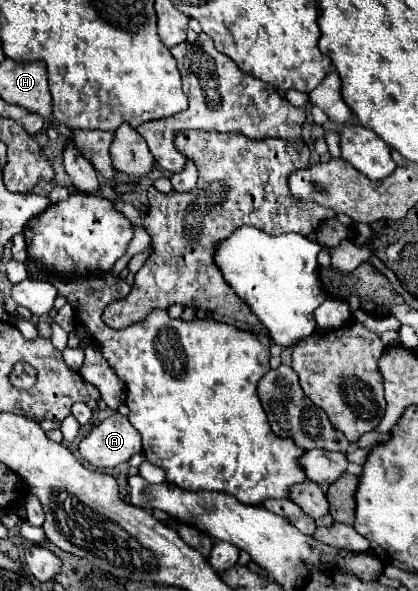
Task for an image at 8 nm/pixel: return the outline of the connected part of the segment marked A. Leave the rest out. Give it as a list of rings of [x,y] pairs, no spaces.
[[[114,414],[80,442],[82,458],[94,468],[112,468],[120,462],[128,462],[130,456],[142,452],[138,430],[126,416]]]

